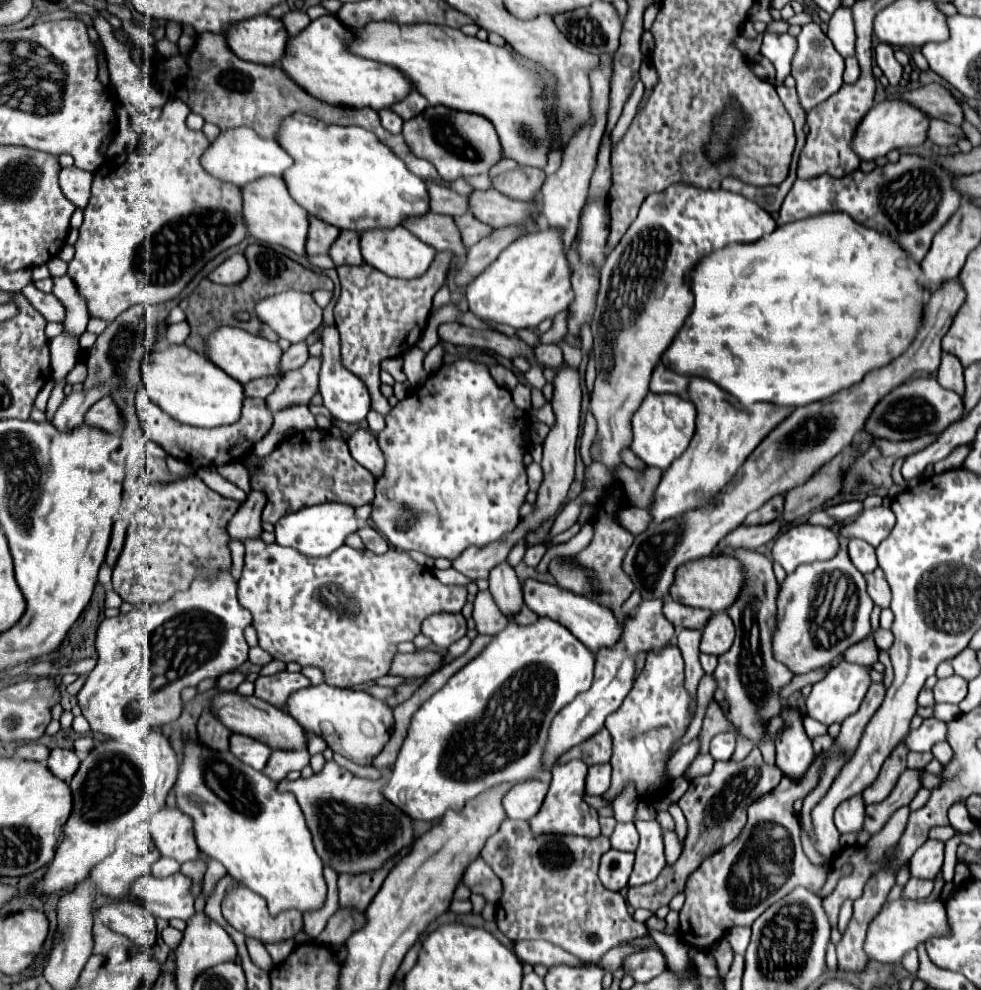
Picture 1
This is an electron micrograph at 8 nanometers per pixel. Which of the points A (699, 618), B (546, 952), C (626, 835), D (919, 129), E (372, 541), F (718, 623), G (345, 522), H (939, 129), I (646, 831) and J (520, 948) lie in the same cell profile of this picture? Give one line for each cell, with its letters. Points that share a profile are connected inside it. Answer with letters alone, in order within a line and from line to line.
A
B J
C
D
E
F
G
H
I

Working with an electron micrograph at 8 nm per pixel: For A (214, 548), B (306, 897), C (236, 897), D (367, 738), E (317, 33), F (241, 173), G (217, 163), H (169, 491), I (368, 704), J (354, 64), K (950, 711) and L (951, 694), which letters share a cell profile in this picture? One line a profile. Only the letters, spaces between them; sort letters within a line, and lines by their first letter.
A H
B
C
D I
E J
F G
K
L

